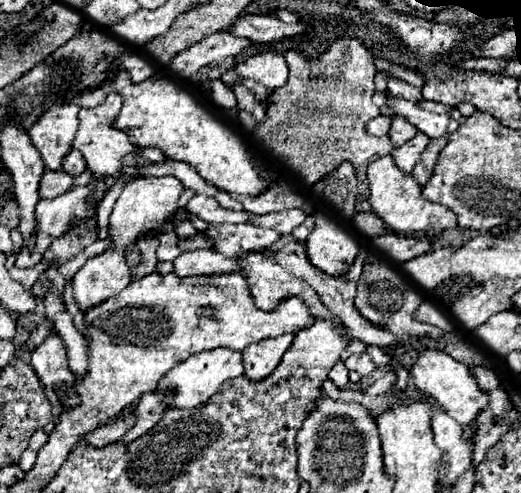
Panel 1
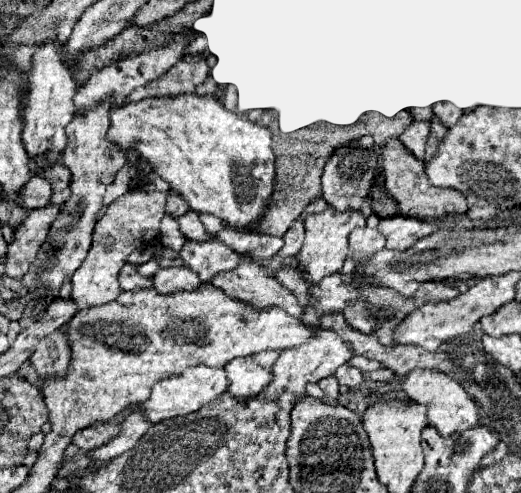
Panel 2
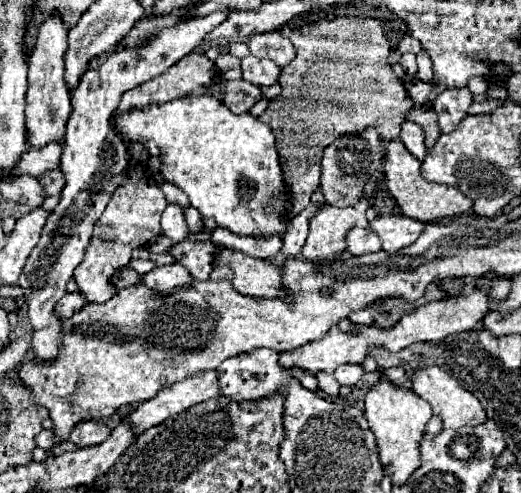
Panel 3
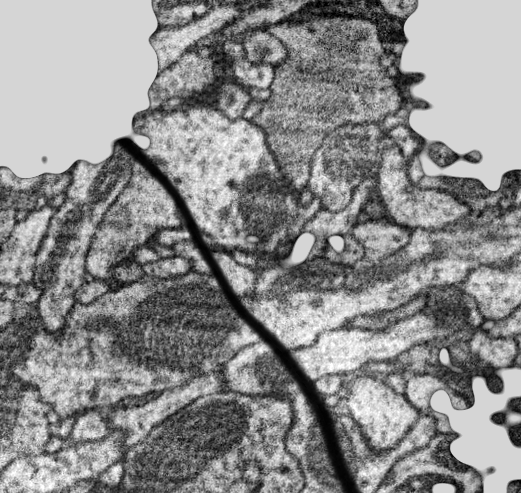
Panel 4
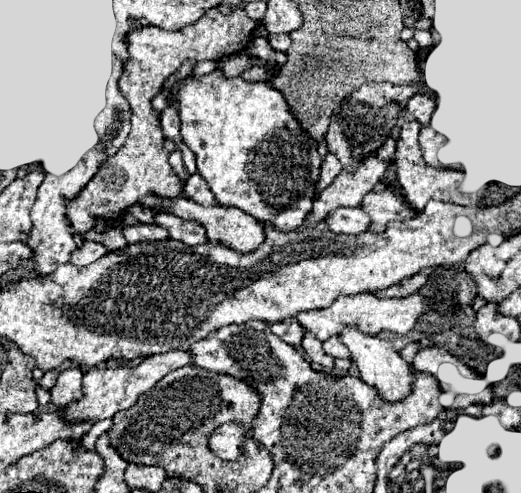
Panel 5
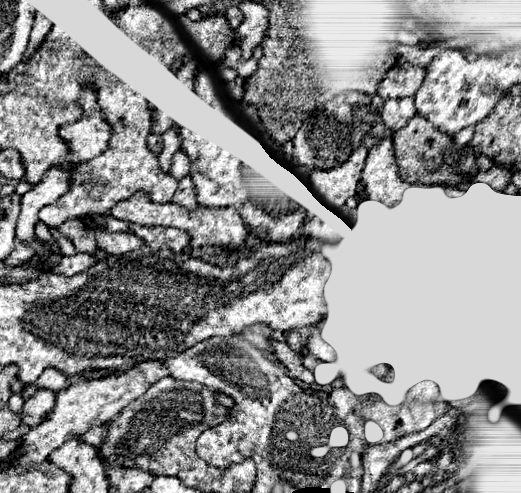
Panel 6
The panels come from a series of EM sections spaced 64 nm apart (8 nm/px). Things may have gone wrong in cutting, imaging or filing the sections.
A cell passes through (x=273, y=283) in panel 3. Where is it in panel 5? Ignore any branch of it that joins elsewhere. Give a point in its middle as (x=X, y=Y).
(x=224, y=224)

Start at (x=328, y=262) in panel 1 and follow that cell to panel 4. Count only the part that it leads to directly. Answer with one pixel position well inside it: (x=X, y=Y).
(x=325, y=227)

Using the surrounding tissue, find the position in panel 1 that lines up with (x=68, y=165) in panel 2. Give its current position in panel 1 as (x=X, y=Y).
(x=79, y=152)

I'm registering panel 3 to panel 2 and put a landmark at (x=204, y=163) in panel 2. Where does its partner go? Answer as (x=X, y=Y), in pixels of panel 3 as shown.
(x=204, y=163)

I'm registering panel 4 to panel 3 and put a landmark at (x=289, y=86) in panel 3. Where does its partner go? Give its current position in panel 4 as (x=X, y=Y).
(x=282, y=90)

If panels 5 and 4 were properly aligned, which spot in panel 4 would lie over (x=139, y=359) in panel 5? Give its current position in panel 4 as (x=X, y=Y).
(x=155, y=392)

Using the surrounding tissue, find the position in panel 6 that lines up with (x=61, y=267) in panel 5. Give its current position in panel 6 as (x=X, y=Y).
(x=42, y=281)

